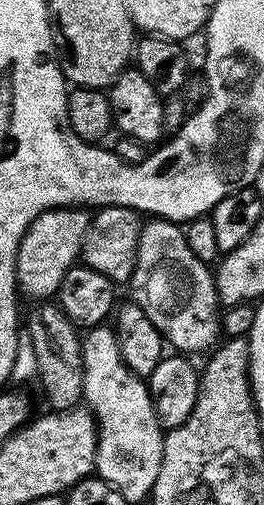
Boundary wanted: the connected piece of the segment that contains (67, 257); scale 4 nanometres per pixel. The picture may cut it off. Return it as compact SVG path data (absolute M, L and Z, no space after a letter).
M74 206L52 208L49 212L39 214L35 222L31 222L17 251L17 287L22 297L30 296L30 301L33 302L45 302L56 297L67 270L78 263L81 243L89 229L90 219L90 213L84 207Z

